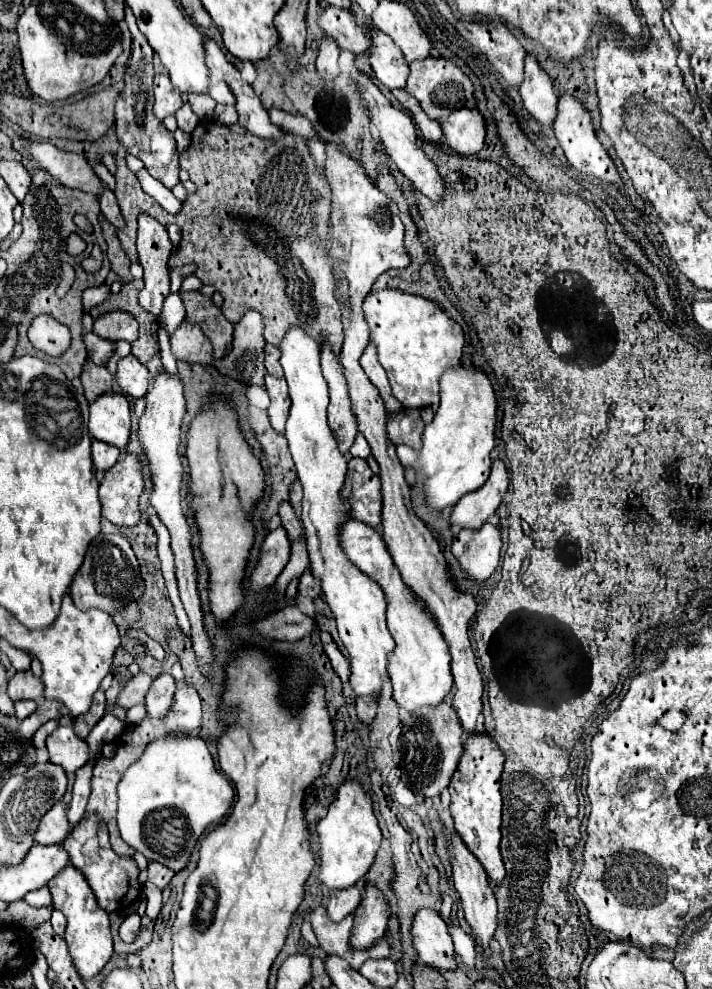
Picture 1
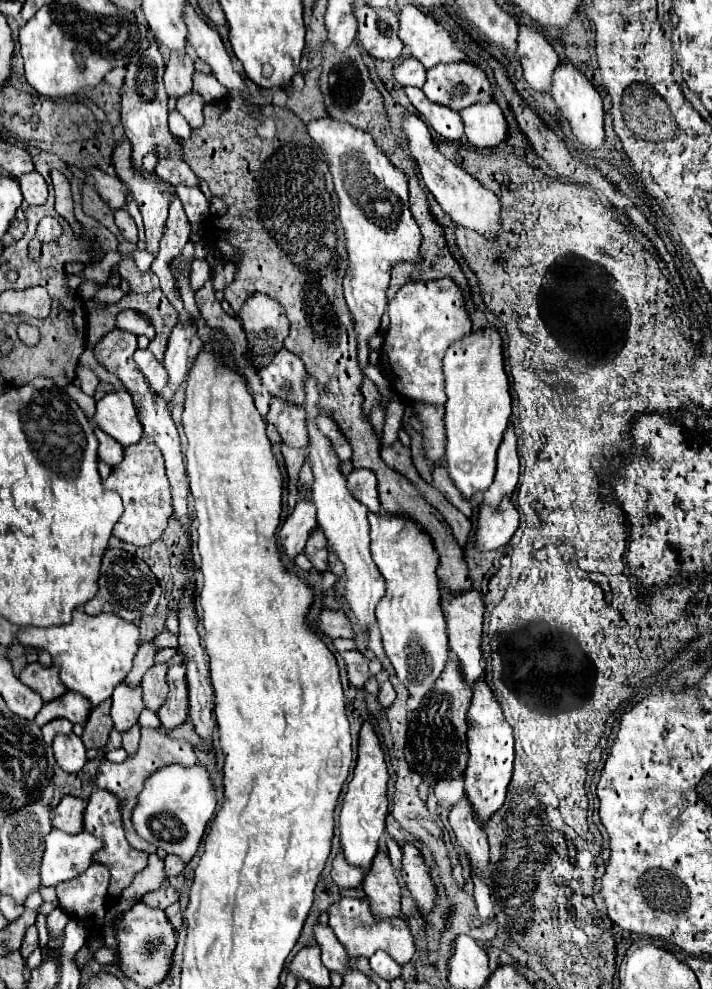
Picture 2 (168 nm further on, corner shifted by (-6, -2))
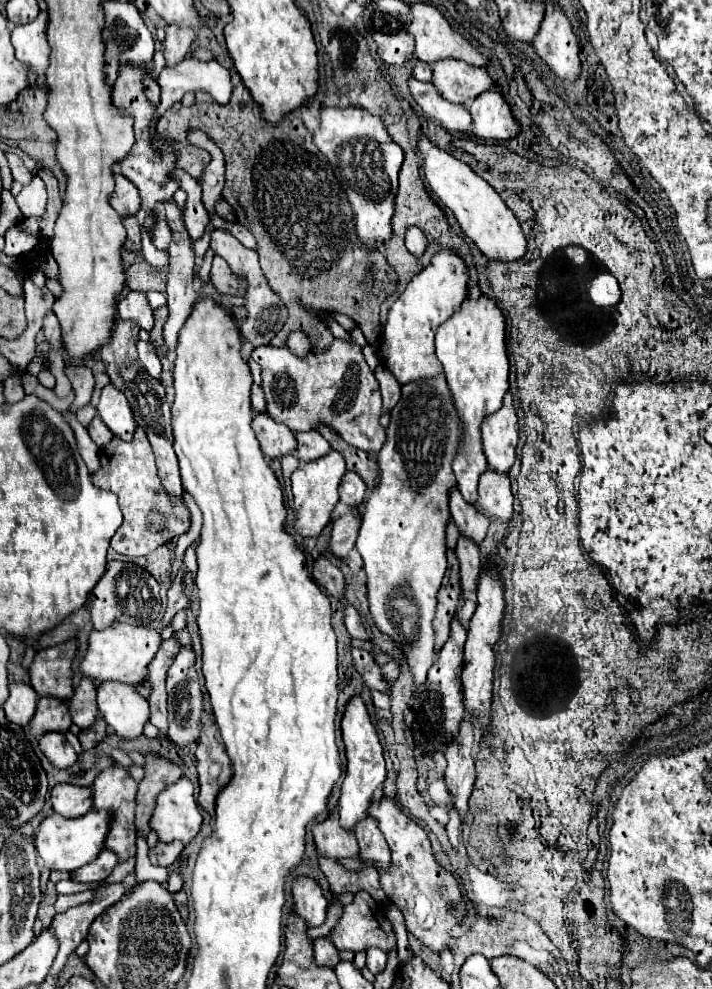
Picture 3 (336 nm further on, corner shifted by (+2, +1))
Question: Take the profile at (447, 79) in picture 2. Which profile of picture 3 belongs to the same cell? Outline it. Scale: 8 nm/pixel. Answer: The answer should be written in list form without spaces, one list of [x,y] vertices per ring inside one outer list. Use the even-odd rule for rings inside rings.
[[[444,59],[432,65],[436,89],[452,103],[470,105],[480,93],[488,91],[494,81],[484,67],[474,67],[458,59]]]

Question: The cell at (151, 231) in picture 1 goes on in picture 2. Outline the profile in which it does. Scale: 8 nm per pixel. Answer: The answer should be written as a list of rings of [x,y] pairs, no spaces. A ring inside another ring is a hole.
[[[122,138],[112,154],[112,164],[116,168],[118,178],[128,186],[128,192],[136,200],[146,226],[146,250],[150,250],[154,256],[158,254],[160,238],[166,228],[168,218],[168,204],[170,204],[170,192],[166,190],[166,182],[156,180],[144,180],[138,172],[134,172],[130,164],[130,142]]]

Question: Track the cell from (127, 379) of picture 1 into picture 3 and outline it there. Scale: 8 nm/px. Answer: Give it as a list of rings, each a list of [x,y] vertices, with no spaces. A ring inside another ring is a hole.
[[[138,341],[138,355],[140,355],[140,363],[144,365],[144,369],[154,379],[158,379],[160,371],[162,371],[162,365],[160,365],[160,359],[156,355],[156,349],[150,343],[146,343],[146,341]]]

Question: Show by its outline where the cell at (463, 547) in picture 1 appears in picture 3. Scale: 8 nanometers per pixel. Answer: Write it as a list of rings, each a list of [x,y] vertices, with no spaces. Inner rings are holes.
[[[486,469],[480,475],[480,501],[478,505],[488,517],[510,519],[512,517],[512,491],[510,491],[510,477],[508,473],[494,473]]]

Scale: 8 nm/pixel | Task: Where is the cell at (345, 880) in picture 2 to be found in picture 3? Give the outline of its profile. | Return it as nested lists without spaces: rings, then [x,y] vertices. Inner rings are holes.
[[[336,809],[324,821],[314,823],[312,833],[318,845],[318,853],[328,855],[330,859],[358,855],[358,841],[354,833],[346,833],[346,829],[340,827]]]

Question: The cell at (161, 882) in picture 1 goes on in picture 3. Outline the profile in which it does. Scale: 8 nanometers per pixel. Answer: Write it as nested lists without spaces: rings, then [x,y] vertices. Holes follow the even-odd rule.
[[[158,841],[158,843],[150,849],[148,857],[150,857],[150,861],[152,861],[154,865],[164,865],[164,867],[168,867],[168,865],[172,865],[172,863],[176,861],[176,857],[180,855],[182,849],[184,849],[184,845],[182,845],[180,841],[172,841],[172,843],[166,843],[166,845],[162,845],[162,841]]]

